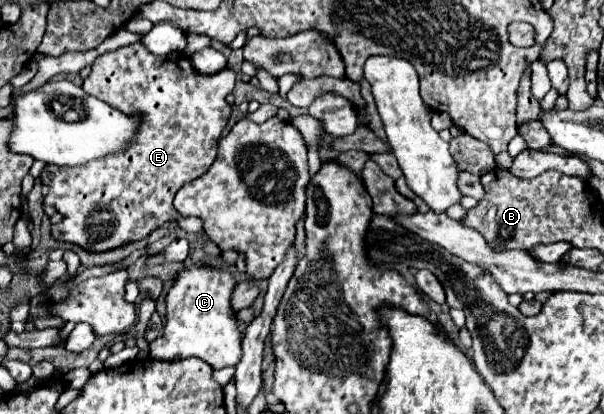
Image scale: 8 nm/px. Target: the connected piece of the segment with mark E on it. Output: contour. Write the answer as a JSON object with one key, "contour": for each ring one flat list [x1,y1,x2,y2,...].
{"contour":[[135,42,99,56,91,66,91,74,83,80,83,90,127,116,141,116,141,124,137,126,137,134,133,136,129,148,123,150,121,156,109,154,75,167,45,166,41,182,49,186,49,194,43,198,43,202,55,206,57,212,63,214,63,220,51,226,51,236,61,242,77,244,89,252,107,252,129,242,143,240,171,220,175,220,182,230,201,235,202,220,181,216,173,208,173,198,183,184,203,176,215,162,219,136,231,116,231,106,225,102,225,96,233,92,233,86,235,72,229,68,213,76,205,76,193,68,185,54,175,52,169,56,155,56,143,46,143,42]]}

